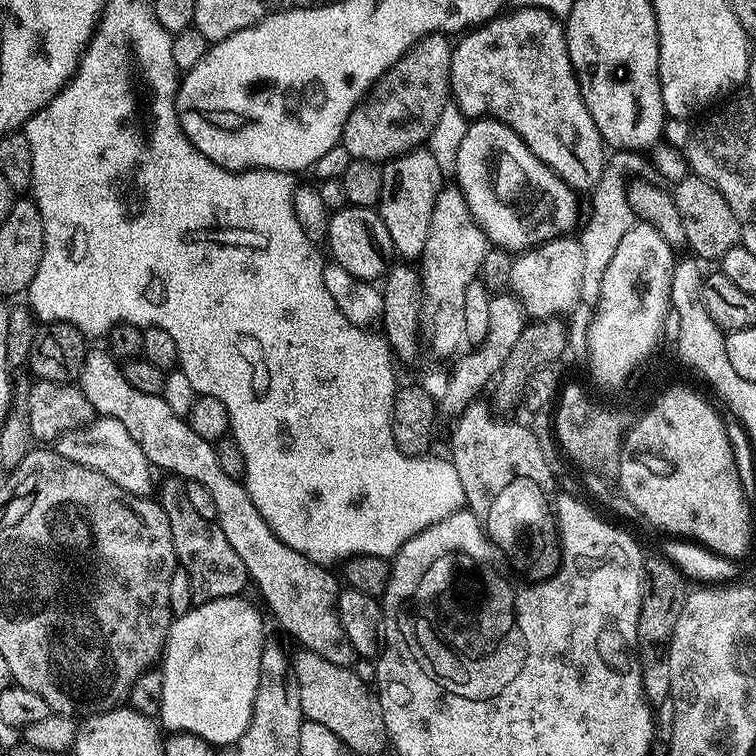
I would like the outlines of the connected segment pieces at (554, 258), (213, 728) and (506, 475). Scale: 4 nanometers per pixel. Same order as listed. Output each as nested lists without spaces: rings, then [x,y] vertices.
[[[571,235],[562,236],[559,240],[547,240],[519,253],[510,266],[508,288],[524,308],[525,317],[532,320],[564,318],[572,307],[581,303],[581,286],[582,246],[579,239]]]
[[[239,595],[201,601],[186,614],[173,619],[160,664],[163,704],[158,718],[167,731],[190,732],[213,746],[232,746],[248,728],[254,694],[257,693],[258,678],[261,676],[261,652],[266,637],[261,614],[244,599]]]
[[[473,402],[460,413],[452,432],[450,463],[458,470],[462,482],[467,511],[481,518],[487,517],[493,493],[501,482],[525,476],[540,487],[545,494],[557,491],[557,473],[548,465],[548,456],[540,440],[524,424],[503,424],[495,415],[488,416],[487,403]]]

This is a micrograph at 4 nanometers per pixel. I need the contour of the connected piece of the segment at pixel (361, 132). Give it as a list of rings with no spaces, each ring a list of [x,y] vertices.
[[[437,34],[419,40],[386,74],[377,80],[368,95],[356,105],[344,127],[344,149],[352,155],[353,160],[369,160],[378,165],[421,147],[427,141],[445,104],[450,100],[450,66],[452,65],[453,41],[447,35]]]

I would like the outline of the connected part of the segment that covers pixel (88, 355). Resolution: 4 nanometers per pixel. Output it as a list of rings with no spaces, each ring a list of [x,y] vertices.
[[[103,347],[93,352],[92,349],[85,351],[78,387],[82,394],[86,394],[97,417],[109,416],[126,426],[126,434],[138,442],[142,454],[146,454],[153,469],[160,471],[161,468],[168,472],[164,474],[171,474],[185,482],[202,482],[202,486],[210,490],[216,507],[215,521],[222,534],[226,534],[230,546],[234,546],[238,558],[242,558],[249,581],[260,590],[273,618],[300,643],[299,647],[327,658],[329,662],[334,662],[334,666],[352,668],[358,657],[350,638],[340,625],[340,615],[336,610],[336,600],[342,591],[337,573],[335,576],[332,573],[335,571],[314,563],[279,540],[262,514],[258,514],[258,506],[254,506],[248,489],[241,481],[224,473],[222,466],[218,466],[218,454],[213,441],[198,438],[187,419],[174,414],[174,410],[166,406],[163,396],[142,394],[142,390],[130,386],[130,382],[126,382],[123,367]]]

